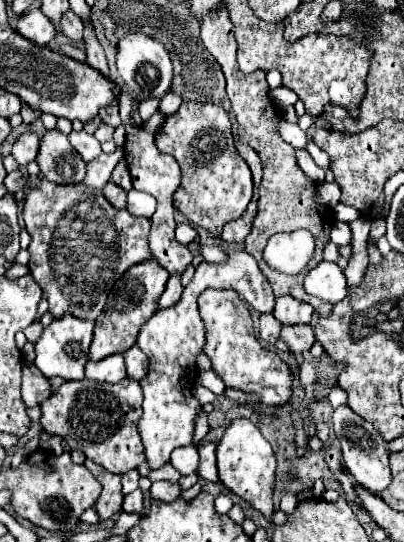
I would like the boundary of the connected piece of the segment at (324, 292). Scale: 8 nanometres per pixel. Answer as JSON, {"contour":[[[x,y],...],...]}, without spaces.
{"contour":[[[322,261],[304,279],[304,289],[330,303],[338,303],[348,295],[348,285],[346,285],[346,275],[336,263]]]}

